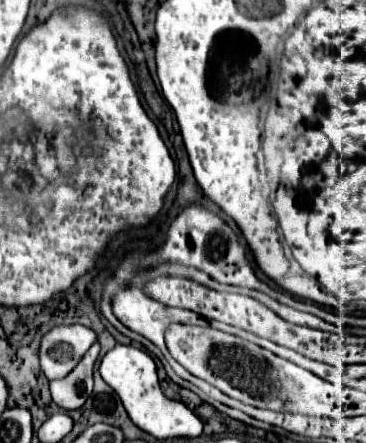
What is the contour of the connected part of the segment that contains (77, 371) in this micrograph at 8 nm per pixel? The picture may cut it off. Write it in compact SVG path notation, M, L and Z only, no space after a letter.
M93 343L91 349L81 357L77 367L63 379L51 381L53 401L63 409L79 409L93 391L93 363L99 355L99 343Z

